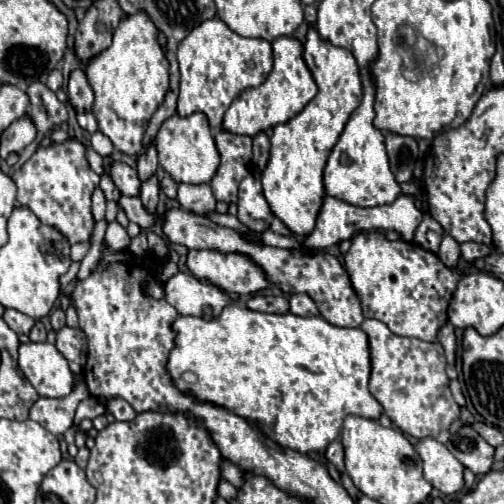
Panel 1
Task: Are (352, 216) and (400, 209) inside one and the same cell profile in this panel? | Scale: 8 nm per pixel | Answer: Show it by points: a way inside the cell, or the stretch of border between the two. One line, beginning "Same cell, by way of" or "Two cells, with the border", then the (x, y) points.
Same cell, by way of (386, 222)

